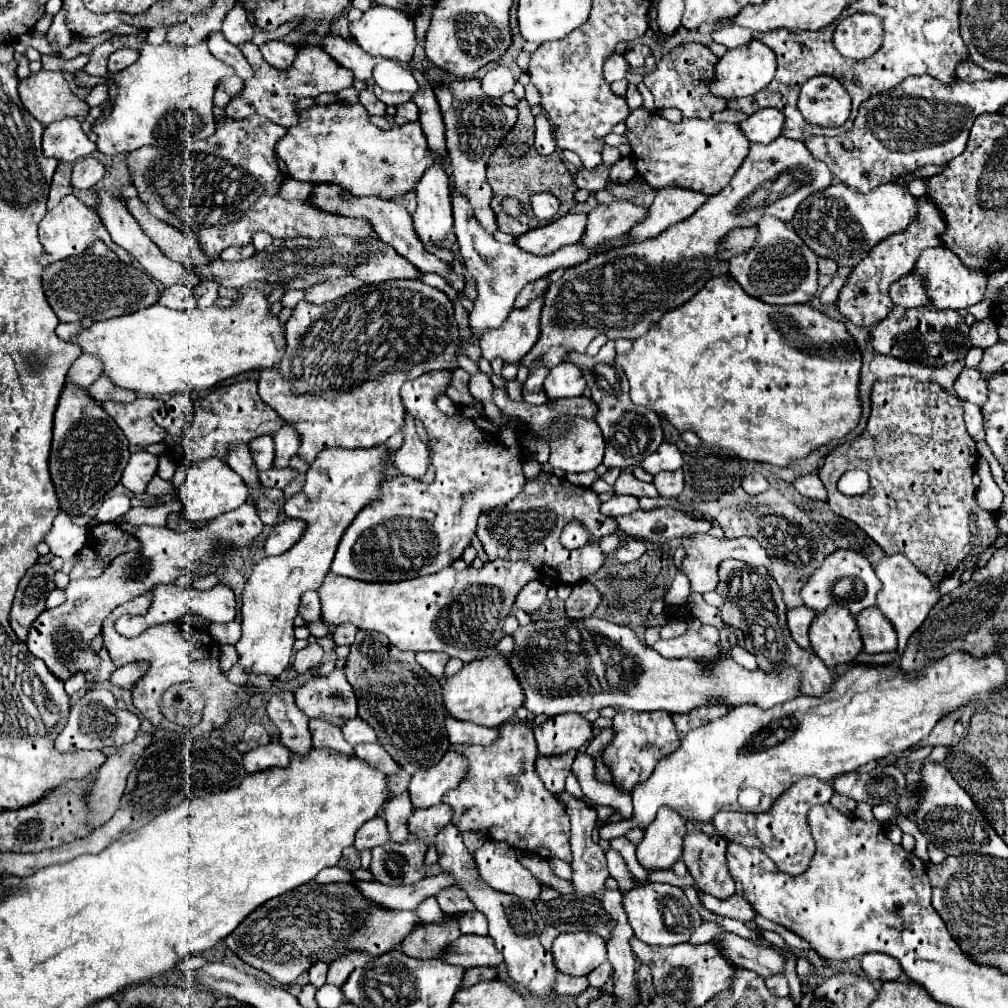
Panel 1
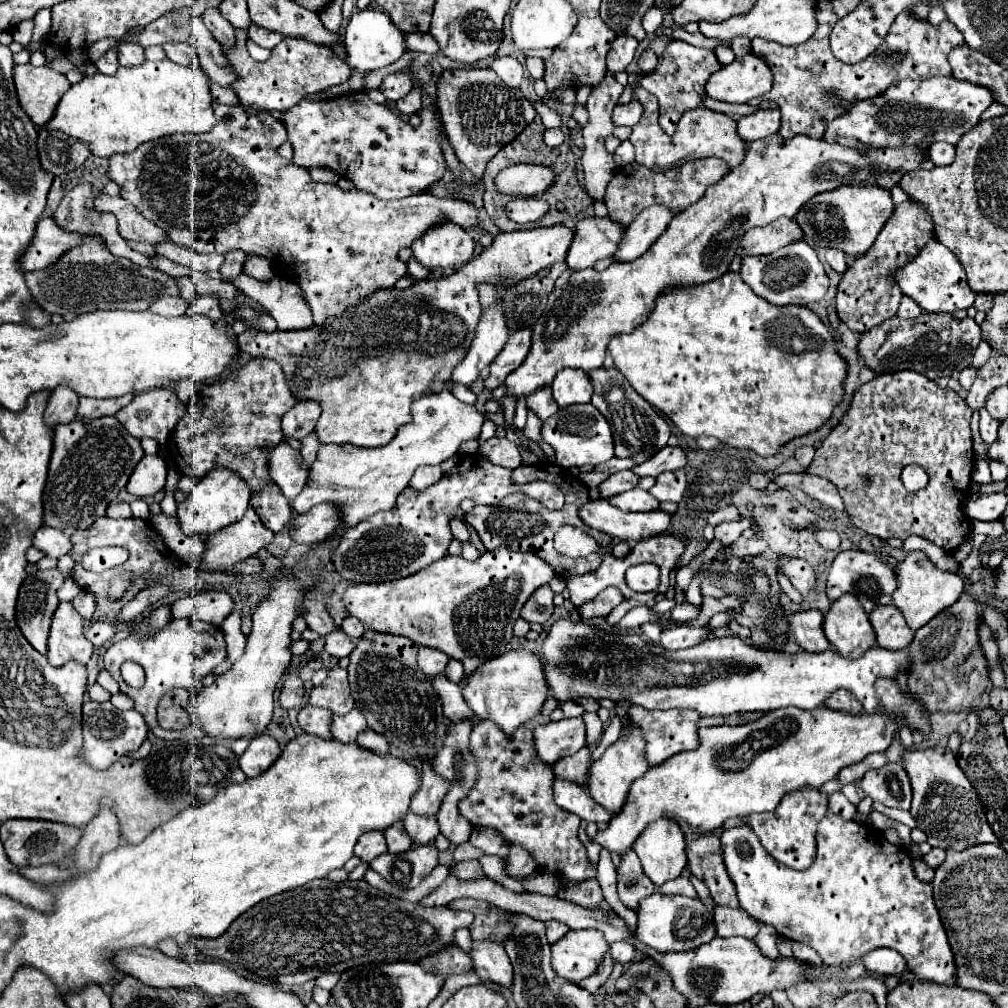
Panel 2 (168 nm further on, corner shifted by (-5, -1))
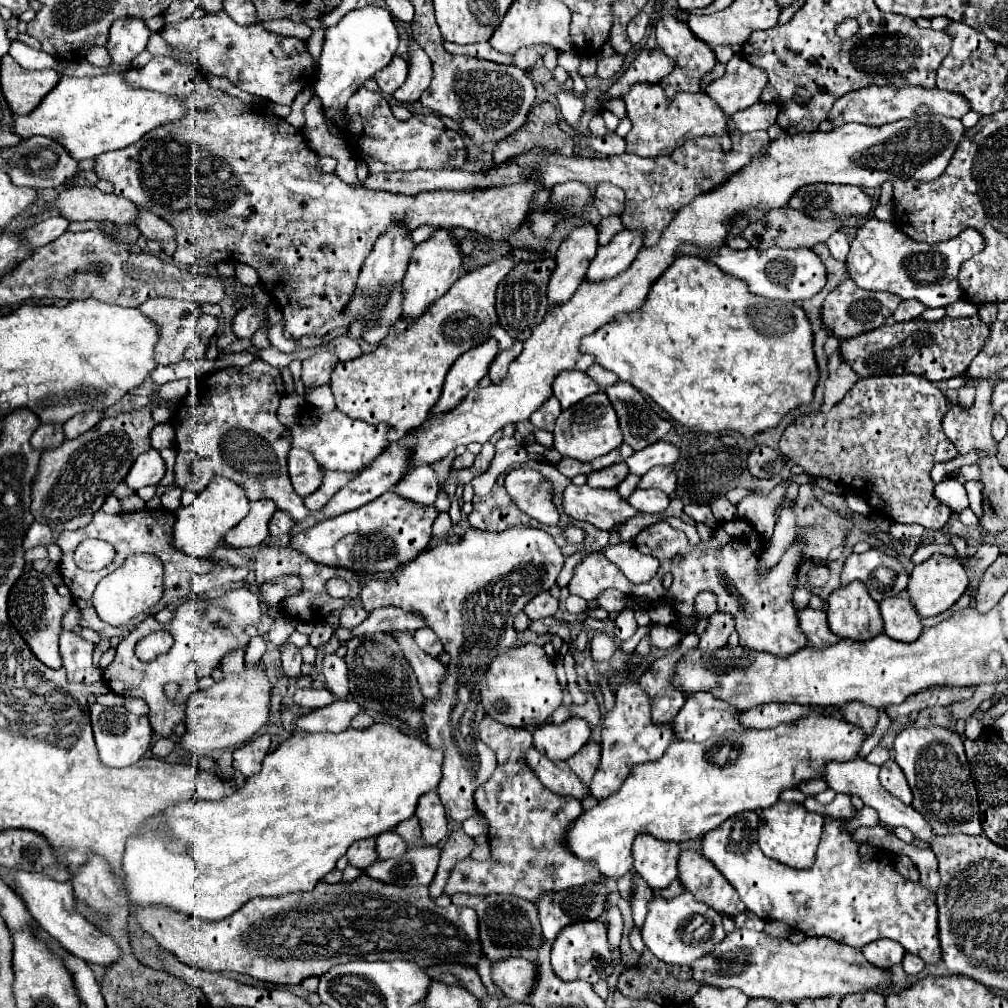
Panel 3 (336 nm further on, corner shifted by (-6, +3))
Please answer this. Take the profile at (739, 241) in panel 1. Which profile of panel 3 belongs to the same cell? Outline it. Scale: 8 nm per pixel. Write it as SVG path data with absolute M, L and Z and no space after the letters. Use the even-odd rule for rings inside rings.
M781 207L781 209L771 209L767 217L759 223L753 223L745 229L743 237L751 243L755 249L769 249L769 247L789 247L789 249L799 249L799 247L813 247L821 241L827 241L835 231L839 231L837 221L817 221L803 211Z

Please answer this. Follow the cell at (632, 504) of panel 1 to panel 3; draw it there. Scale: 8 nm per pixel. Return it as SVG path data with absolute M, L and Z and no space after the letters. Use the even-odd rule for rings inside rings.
M637 489L629 497L629 505L635 507L639 513L663 513L669 505L669 497L659 489L645 489L645 491Z

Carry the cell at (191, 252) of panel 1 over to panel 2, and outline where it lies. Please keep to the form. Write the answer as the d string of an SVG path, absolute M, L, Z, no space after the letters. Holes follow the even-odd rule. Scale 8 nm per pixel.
M100 193L94 201L94 209L100 213L114 213L118 219L120 235L128 241L144 241L150 245L170 241L164 229L146 219L132 203L122 197L110 197L106 193Z

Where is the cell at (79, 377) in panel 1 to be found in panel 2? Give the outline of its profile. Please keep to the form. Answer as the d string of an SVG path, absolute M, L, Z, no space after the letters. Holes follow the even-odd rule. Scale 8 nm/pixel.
M58 385L52 391L52 397L48 401L48 409L44 415L46 423L54 427L58 423L72 421L76 417L78 401L80 401L80 395L70 385Z

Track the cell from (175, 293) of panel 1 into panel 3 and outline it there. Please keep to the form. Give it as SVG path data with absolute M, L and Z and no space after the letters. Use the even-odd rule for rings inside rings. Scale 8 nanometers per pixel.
M161 297L161 299L145 301L143 305L139 305L139 311L143 315L151 317L151 321L155 321L155 325L159 329L159 341L157 341L157 347L155 347L155 361L161 363L161 365L173 365L173 363L181 361L187 345L195 337L195 327L197 327L201 309L195 303L189 303L189 301Z

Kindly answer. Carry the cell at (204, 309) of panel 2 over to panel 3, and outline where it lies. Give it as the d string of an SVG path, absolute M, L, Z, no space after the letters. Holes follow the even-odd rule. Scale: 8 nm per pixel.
M203 313L201 319L199 319L199 337L201 337L201 341L207 343L215 335L215 331L217 331L217 319Z

